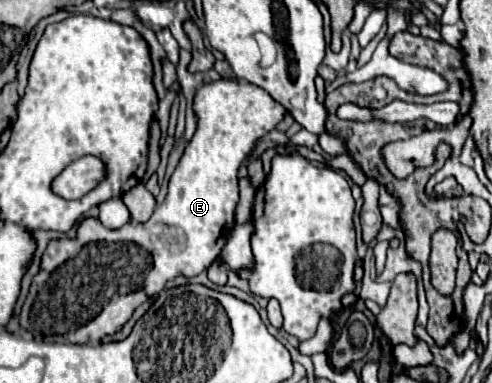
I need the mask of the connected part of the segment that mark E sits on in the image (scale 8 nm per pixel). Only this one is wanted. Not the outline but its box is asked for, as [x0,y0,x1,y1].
[20,78,286,344]

